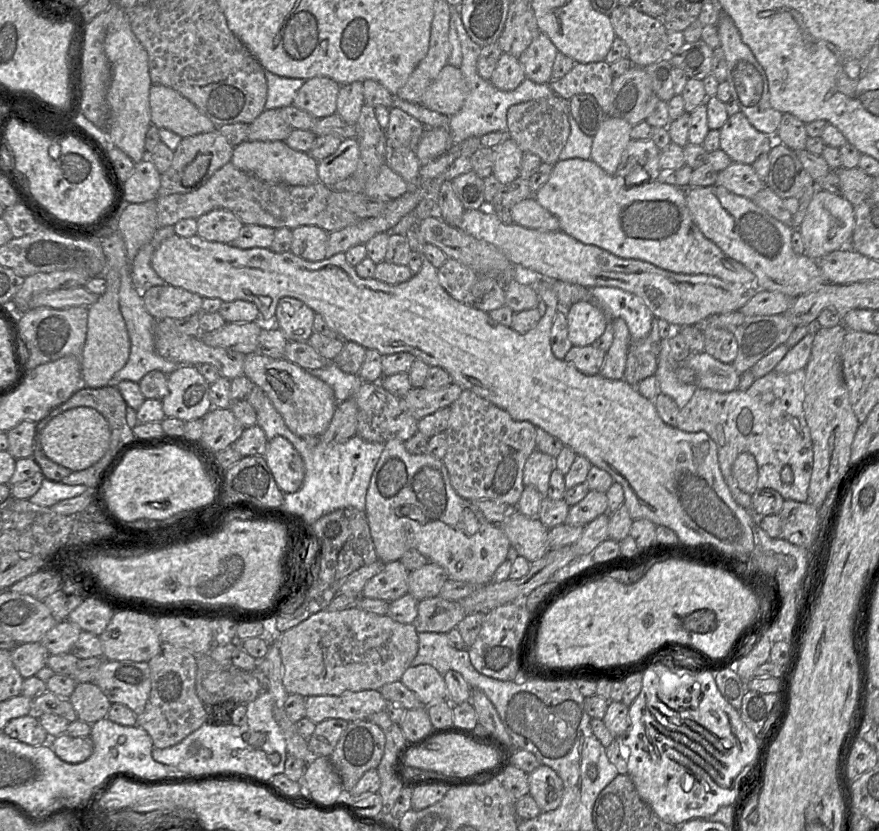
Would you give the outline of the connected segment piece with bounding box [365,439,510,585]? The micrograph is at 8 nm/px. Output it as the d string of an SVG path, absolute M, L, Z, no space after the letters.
M392 439L385 443L366 494L365 514L378 559L386 564L400 560L406 551L416 549L429 562L441 566L451 580L475 585L490 583L496 569L507 559L510 547L507 536L498 525L485 519L474 502L457 494L442 460L428 453L410 454L404 442Z

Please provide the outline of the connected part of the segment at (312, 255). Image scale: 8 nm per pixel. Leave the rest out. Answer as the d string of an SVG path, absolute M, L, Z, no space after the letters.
M299 226L292 229L290 252L312 262L326 259L329 233L317 226Z

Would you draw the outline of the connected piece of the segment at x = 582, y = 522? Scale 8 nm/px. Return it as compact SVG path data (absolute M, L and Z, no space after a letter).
M589 490L588 494L580 502L570 507L564 524L585 527L592 520L607 512L606 493Z

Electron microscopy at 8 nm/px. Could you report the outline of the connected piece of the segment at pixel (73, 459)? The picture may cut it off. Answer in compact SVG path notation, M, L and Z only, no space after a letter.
M76 407L55 416L42 430L37 430L37 439L47 458L71 471L81 471L104 456L110 443L110 428L105 417L95 409Z

